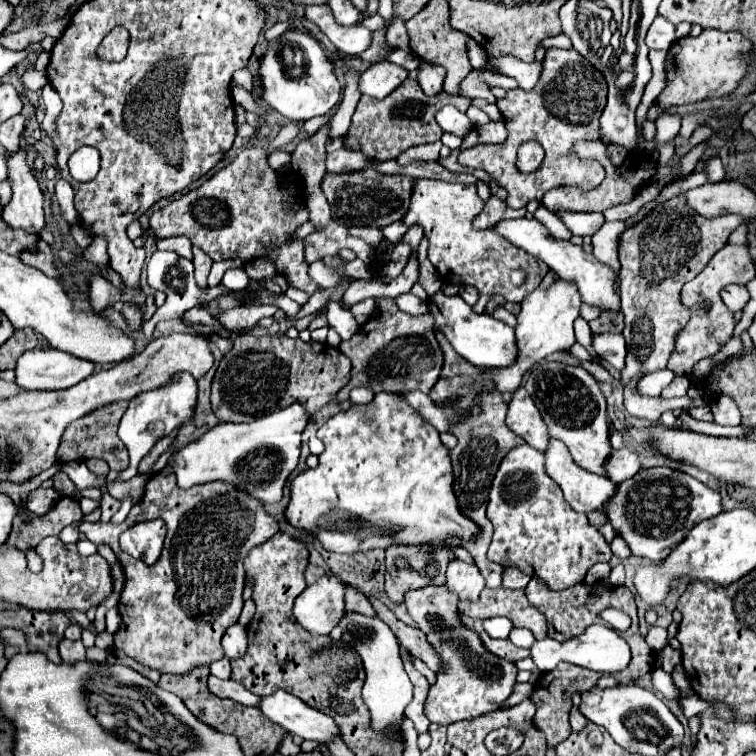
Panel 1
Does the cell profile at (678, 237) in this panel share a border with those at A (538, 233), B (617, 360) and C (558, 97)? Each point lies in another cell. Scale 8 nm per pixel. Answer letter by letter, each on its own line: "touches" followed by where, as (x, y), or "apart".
A: touches (619, 297)
B: touches (626, 351)
C: apart

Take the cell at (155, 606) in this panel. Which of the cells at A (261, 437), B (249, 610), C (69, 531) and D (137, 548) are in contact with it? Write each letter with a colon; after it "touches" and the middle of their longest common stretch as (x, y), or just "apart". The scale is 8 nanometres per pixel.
A: touches (212, 482)
B: touches (240, 612)
C: touches (79, 528)
D: touches (141, 559)

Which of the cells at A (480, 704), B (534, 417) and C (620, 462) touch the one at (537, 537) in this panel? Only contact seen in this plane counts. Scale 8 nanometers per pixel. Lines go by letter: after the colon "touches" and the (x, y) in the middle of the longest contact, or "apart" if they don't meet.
A: apart
B: touches (533, 447)
C: apart

